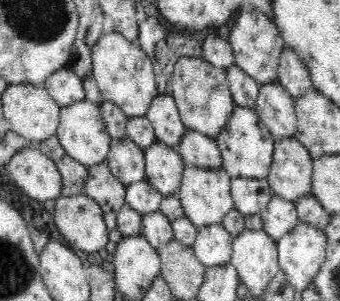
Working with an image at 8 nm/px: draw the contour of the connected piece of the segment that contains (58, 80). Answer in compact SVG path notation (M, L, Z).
M69 67L54 71L44 82L49 95L60 106L68 106L85 97L83 79Z

